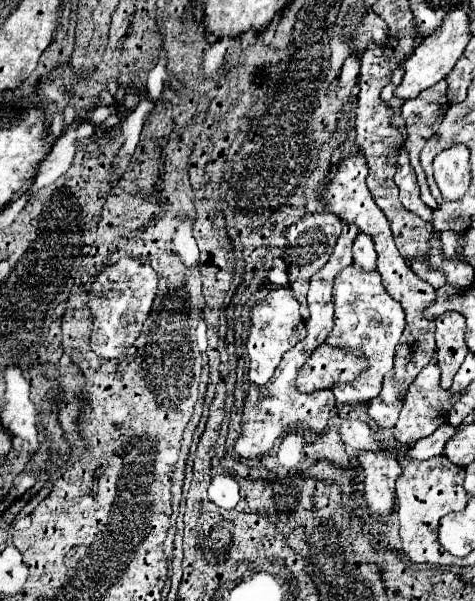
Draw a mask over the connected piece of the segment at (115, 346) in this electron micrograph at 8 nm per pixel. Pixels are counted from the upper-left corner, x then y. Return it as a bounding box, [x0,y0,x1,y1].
[89,258,157,358]

